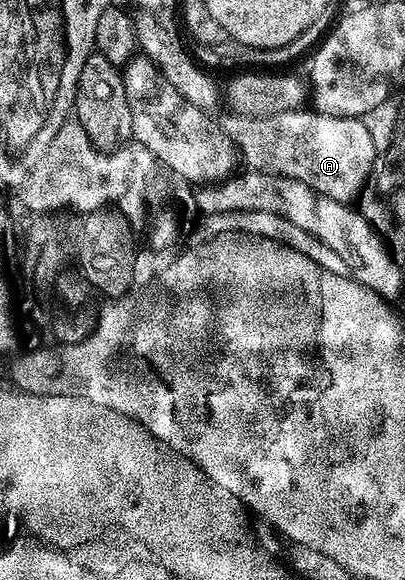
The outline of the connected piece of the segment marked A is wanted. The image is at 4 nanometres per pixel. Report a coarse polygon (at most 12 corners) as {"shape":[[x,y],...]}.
{"shape":[[230,113],[247,168],[349,204],[380,151],[358,117]]}

